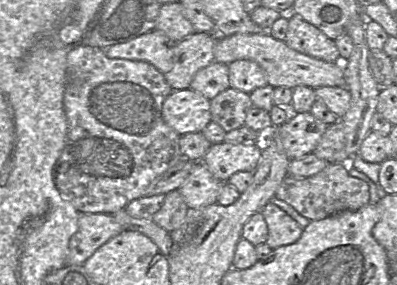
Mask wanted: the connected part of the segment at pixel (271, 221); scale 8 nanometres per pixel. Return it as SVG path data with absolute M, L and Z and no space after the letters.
M269 202L261 213L268 226L268 238L265 243L272 250L293 244L301 237L304 228L277 205Z

